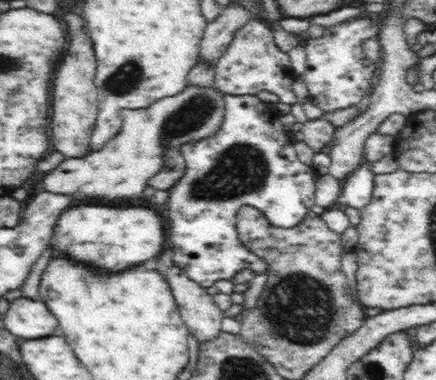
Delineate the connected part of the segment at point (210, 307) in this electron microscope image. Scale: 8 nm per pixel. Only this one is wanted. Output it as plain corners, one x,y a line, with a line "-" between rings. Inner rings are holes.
180,267
167,269
166,281
170,284
174,301
186,327
199,344
212,342
221,333
221,309
215,304
208,289
186,277

